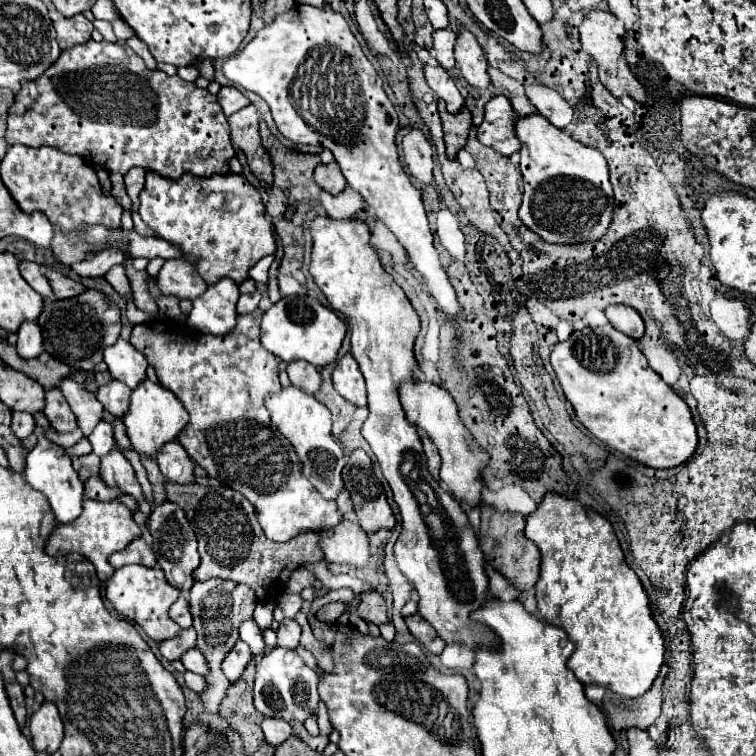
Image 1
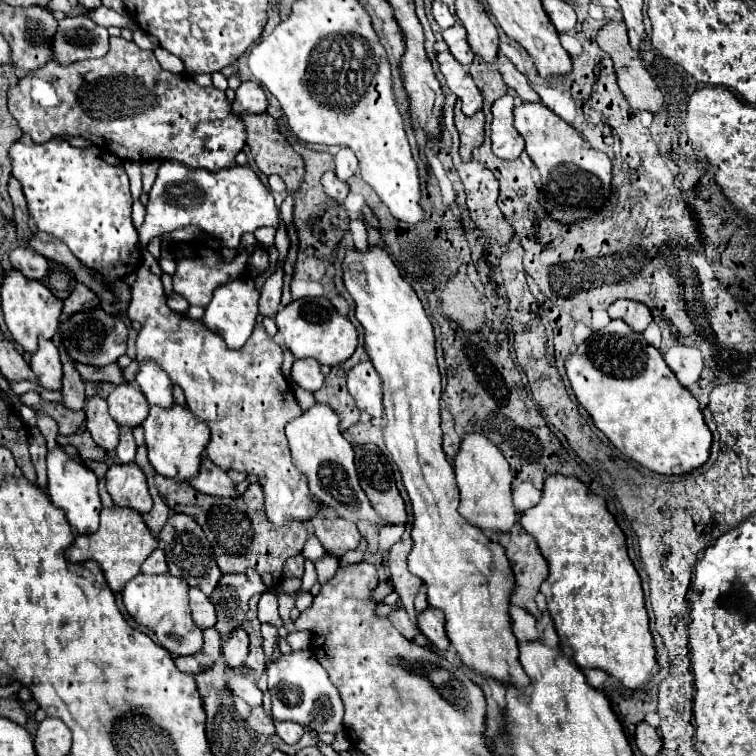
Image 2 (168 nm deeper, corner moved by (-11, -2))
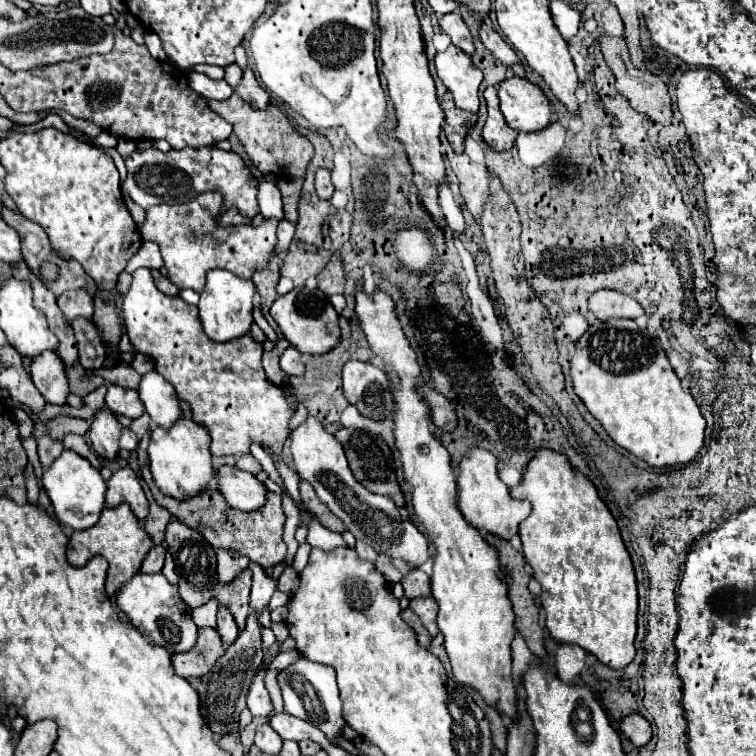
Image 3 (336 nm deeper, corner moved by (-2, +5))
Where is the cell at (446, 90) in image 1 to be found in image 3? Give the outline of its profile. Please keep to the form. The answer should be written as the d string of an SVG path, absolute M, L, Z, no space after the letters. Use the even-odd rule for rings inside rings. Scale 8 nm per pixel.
M449 45L435 55L435 69L445 87L453 93L455 105L463 111L477 113L479 109L479 85L483 73L471 63L471 57Z

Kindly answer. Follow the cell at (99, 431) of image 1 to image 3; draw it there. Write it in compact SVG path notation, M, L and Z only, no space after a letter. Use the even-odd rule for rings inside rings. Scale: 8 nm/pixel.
M123 429L121 433L121 441L119 441L119 447L125 449L125 451L133 451L137 447L137 437L131 429Z

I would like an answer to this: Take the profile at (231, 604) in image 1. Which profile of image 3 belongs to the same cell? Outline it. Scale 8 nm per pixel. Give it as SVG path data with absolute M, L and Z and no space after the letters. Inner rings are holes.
M217 551L217 575L219 583L231 583L241 571L249 569L249 559L245 555L239 555L235 551Z

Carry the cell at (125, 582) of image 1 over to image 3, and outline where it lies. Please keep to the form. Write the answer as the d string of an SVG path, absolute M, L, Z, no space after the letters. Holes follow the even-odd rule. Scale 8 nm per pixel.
M161 573L133 575L119 589L117 605L129 617L129 621L133 623L135 629L139 629L143 635L147 635L153 643L165 647L169 653L183 653L183 651L191 651L191 647L195 647L197 627L191 619L191 609L183 603L179 591Z

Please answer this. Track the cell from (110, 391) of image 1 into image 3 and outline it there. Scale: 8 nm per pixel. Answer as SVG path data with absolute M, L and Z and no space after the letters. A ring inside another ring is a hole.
M107 385L107 397L105 405L115 413L115 415L125 415L129 419L137 419L143 415L143 403L137 395L135 389L123 389L119 385Z

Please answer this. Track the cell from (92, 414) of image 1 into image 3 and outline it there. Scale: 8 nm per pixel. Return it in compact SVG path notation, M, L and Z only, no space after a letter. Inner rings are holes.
M107 407L97 411L93 417L93 423L91 423L91 429L89 429L93 451L99 457L113 461L117 457L117 451L119 451L121 429L123 427L115 419L115 415L111 411L107 411Z

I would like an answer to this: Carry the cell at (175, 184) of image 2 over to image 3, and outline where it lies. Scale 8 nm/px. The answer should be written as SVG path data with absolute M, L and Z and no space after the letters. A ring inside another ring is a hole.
M203 147L203 149L179 149L179 151L159 151L159 149L145 149L135 151L127 161L127 181L121 185L129 197L141 205L145 211L153 205L171 205L171 203L187 203L197 199L199 193L205 191L219 191L223 195L221 213L235 207L243 217L253 219L259 213L257 193L259 181L253 177L245 161L233 151L221 151L217 147Z

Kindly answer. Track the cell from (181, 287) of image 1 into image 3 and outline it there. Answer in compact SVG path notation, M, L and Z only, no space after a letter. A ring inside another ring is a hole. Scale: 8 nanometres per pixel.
M201 193L199 199L193 199L185 205L155 205L147 211L147 219L141 227L141 235L161 247L161 255L167 267L167 277L179 289L203 291L205 273L211 269L227 269L237 277L251 279L255 269L263 269L273 253L277 243L275 219L265 219L263 225L239 225L239 227L217 227L215 217L221 209L219 193ZM195 213L191 219L189 215ZM199 229L201 231L199 231Z

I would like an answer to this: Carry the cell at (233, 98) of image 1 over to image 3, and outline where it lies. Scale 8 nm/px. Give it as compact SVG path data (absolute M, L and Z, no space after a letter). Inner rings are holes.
M249 67L243 71L243 79L235 87L235 93L255 109L263 109L269 103L269 95L259 87L259 83L257 83L257 79Z

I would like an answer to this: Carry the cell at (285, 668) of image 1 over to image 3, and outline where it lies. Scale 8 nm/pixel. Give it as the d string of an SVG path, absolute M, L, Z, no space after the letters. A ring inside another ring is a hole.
M301 657L293 665L283 669L277 675L277 681L279 681L281 693L283 693L287 713L315 725L317 729L321 729L327 735L329 741L333 741L335 737L341 735L341 727L345 725L345 721L341 715L341 701L339 701L339 689L337 689L333 667L319 665L319 663L313 663L305 657Z

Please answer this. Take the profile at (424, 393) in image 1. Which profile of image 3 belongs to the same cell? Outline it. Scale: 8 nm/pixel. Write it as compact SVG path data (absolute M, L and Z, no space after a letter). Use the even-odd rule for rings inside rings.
M473 447L469 455L465 455L459 463L459 473L457 473L457 507L467 519L477 529L487 529L489 533L511 539L517 535L517 525L529 515L531 505L527 501L517 501L511 499L509 487L499 479L497 471L497 459L491 455L491 451Z

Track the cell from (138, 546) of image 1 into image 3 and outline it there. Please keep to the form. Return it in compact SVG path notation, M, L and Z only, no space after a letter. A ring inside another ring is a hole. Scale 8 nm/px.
M155 545L141 563L141 573L161 573L165 563L165 549L163 545Z

